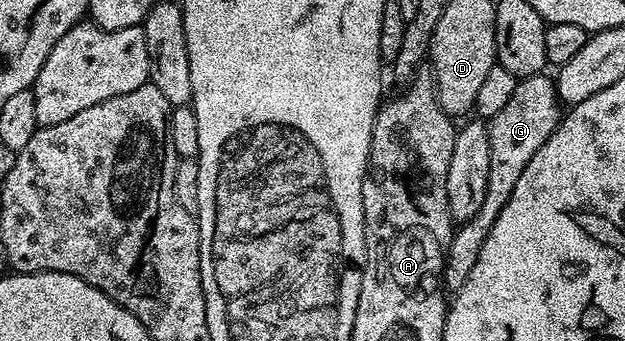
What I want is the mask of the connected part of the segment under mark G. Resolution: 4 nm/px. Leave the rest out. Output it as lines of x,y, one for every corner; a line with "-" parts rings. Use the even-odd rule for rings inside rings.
547,73
530,75
528,79
520,79
517,89
513,89
513,98
509,105
501,109
487,123
487,136
489,137
489,185
485,189
485,201
481,209
466,223
462,224
452,234
451,243
447,246
447,262
443,268
443,285
448,292
454,293
465,285
473,265
477,265
477,257
481,254
481,245
485,245
485,237
489,237
489,229
493,221
505,209
505,201
509,201
509,193
513,193
513,185
525,173
525,165
533,161
533,153
549,141
549,137
557,129
561,118
561,100
555,90
555,79

